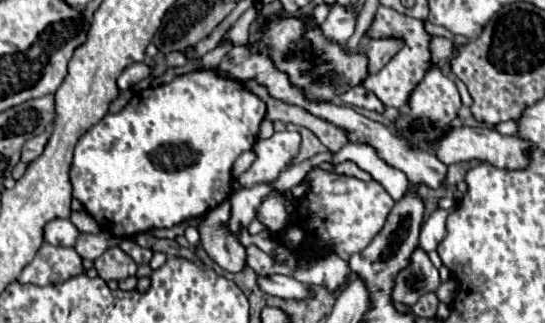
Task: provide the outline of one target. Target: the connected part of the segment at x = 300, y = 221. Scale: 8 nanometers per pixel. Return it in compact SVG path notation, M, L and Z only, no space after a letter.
M313 169L307 185L309 189L305 197L295 201L295 225L289 225L279 241L293 249L297 249L301 243L307 243L313 247L315 255L333 251L339 257L349 259L351 253L363 251L383 229L395 205L395 201L377 181L365 183L353 177L339 177L333 171Z

